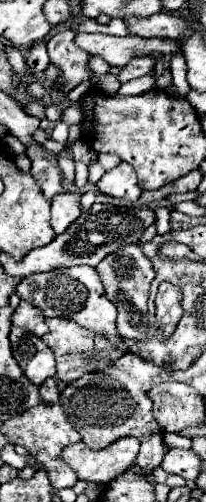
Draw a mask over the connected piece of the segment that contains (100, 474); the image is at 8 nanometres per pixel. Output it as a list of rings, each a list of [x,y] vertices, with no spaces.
[[[133,436],[119,438],[103,450],[91,450],[85,442],[69,444],[63,448],[65,462],[77,472],[79,480],[107,484],[119,474],[123,474],[139,452],[139,440]]]

